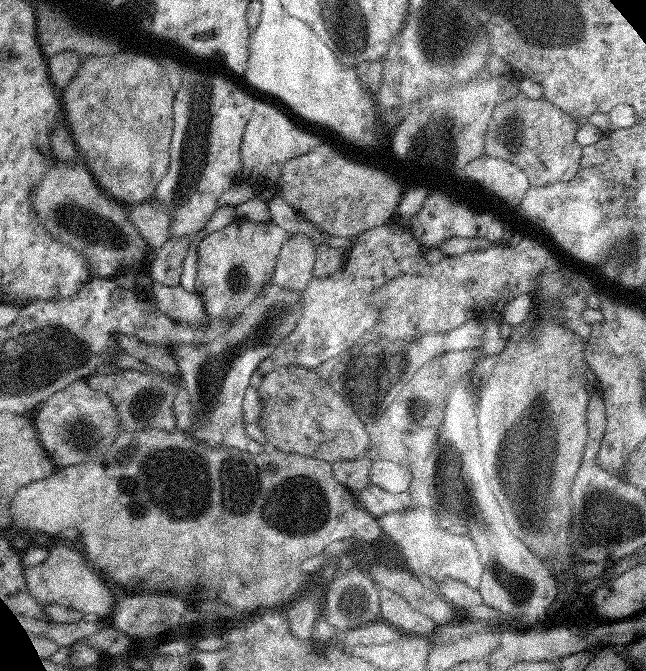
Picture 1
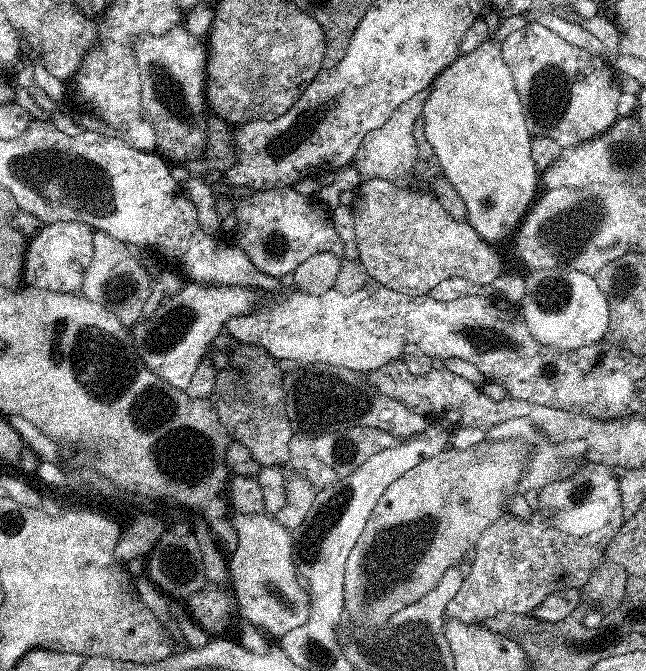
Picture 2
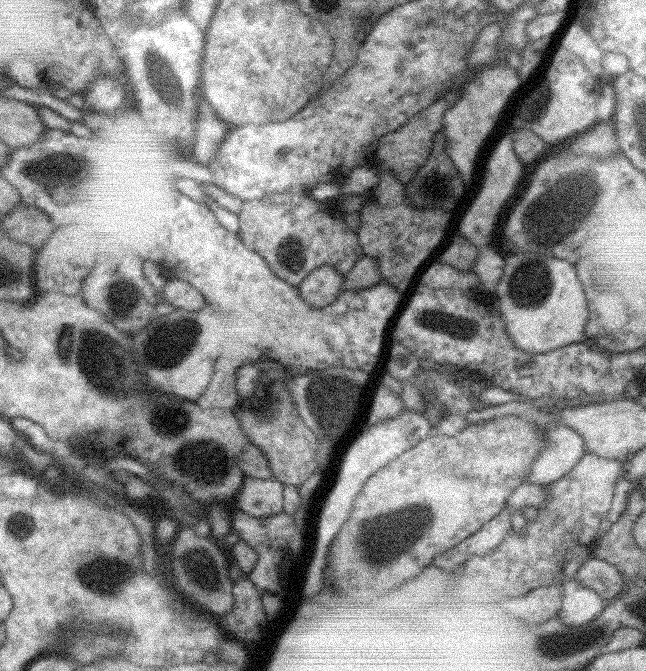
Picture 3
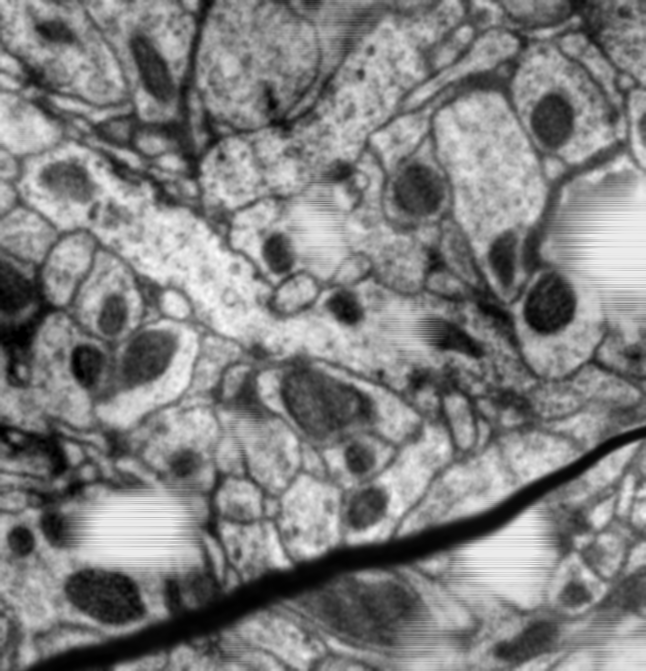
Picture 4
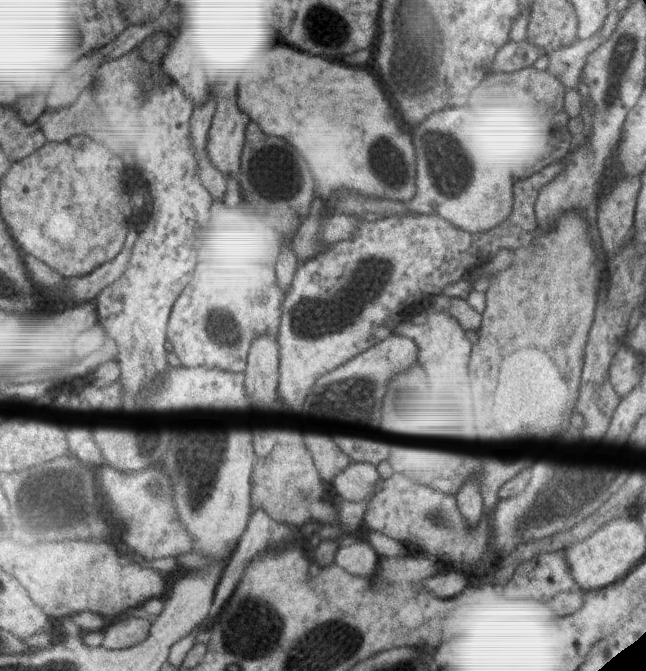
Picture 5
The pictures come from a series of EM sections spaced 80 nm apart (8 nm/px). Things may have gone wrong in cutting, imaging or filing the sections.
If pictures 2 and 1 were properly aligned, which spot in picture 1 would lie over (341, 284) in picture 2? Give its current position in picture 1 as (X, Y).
(316, 265)

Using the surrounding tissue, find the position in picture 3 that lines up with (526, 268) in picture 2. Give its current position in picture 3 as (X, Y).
(507, 259)

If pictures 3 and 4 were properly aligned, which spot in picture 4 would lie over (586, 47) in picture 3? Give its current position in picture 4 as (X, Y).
(607, 65)

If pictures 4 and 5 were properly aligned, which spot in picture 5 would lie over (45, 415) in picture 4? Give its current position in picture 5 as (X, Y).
(166, 562)

